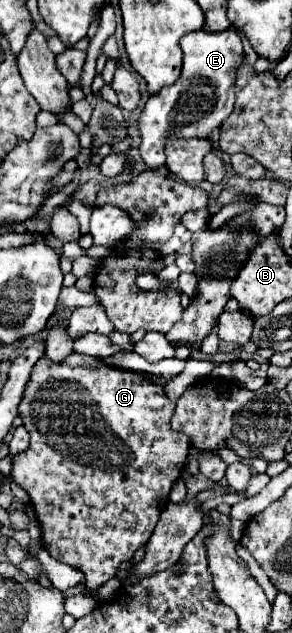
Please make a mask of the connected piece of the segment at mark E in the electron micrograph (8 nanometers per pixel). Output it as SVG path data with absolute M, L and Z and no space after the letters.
M195 31L181 39L183 73L175 85L151 95L139 117L139 153L149 169L165 165L165 145L171 139L207 139L231 115L235 103L235 71L243 61L241 37L233 31Z

